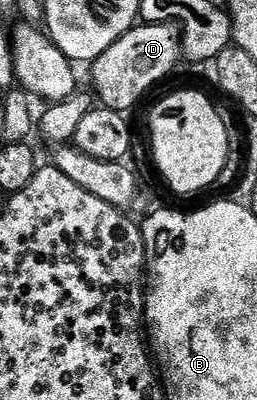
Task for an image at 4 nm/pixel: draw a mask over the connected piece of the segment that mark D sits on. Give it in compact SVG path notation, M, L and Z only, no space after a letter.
M139 22L136 28L129 28L119 35L117 42L113 42L109 50L105 50L105 54L89 64L92 84L90 87L98 103L102 107L124 114L130 113L130 108L158 80L165 79L178 66L179 60L181 61L181 33L176 25Z

